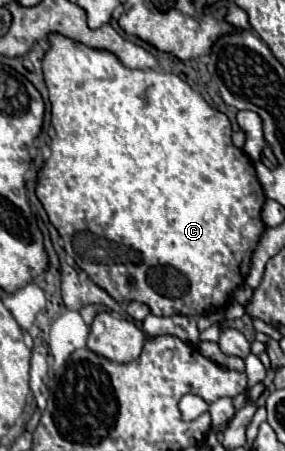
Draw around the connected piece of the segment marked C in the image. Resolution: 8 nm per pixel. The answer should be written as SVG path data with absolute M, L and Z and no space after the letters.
M59 33L49 35L49 45L51 47L45 51L43 57L43 75L51 99L51 125L55 129L55 137L51 139L51 157L45 161L45 165L37 175L35 193L45 207L49 221L63 237L65 253L73 257L73 261L115 301L147 303L151 313L159 317L169 317L169 315L197 317L229 305L233 289L245 283L245 277L251 267L251 253L265 229L261 221L261 207L265 203L265 193L257 181L253 161L231 141L229 119L223 113L211 109L197 91L193 91L183 79L179 79L173 73L159 73L153 69L145 69L145 71L129 69L119 61L115 53L87 47Z

